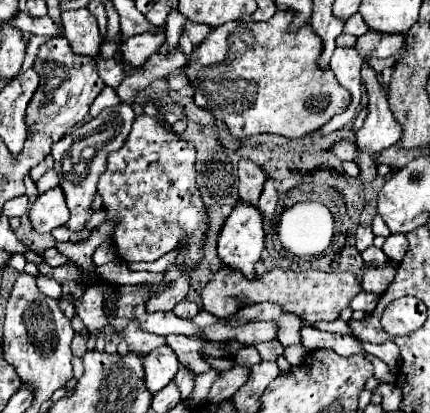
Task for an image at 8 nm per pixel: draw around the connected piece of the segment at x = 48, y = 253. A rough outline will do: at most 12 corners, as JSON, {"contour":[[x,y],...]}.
{"contour":[[57,248],[43,252],[43,260],[51,267],[65,264],[67,258]]}

